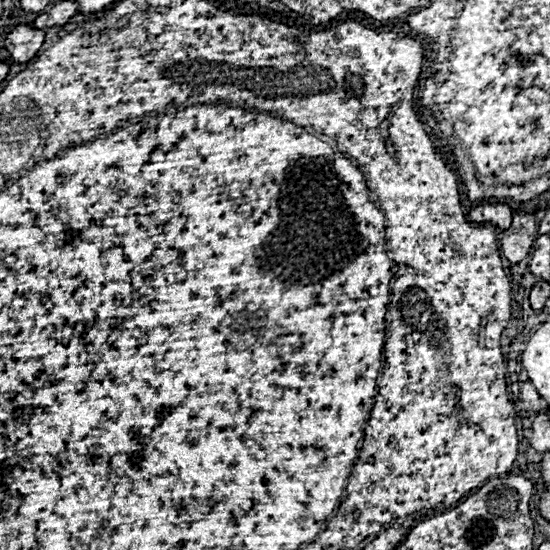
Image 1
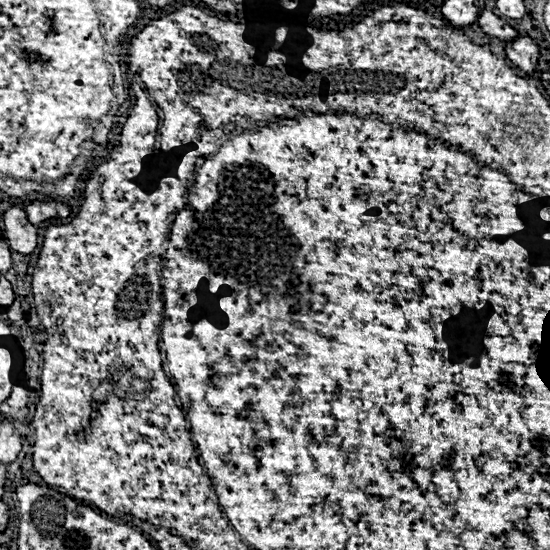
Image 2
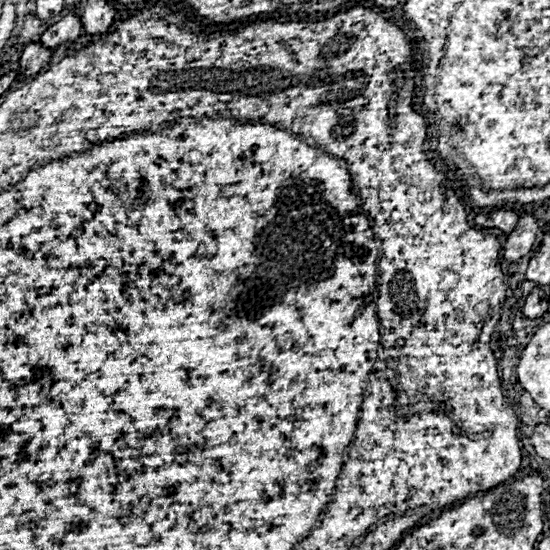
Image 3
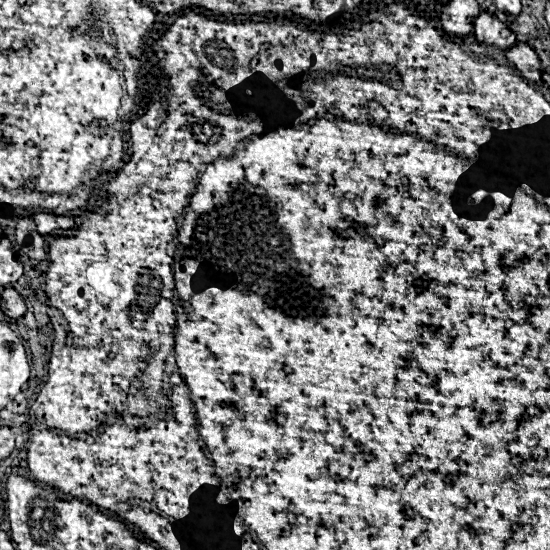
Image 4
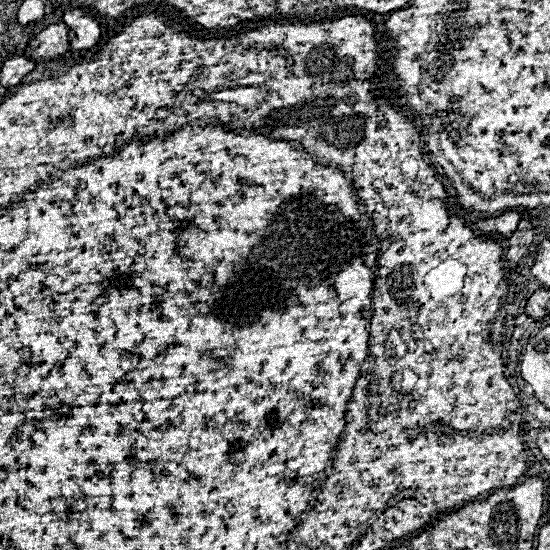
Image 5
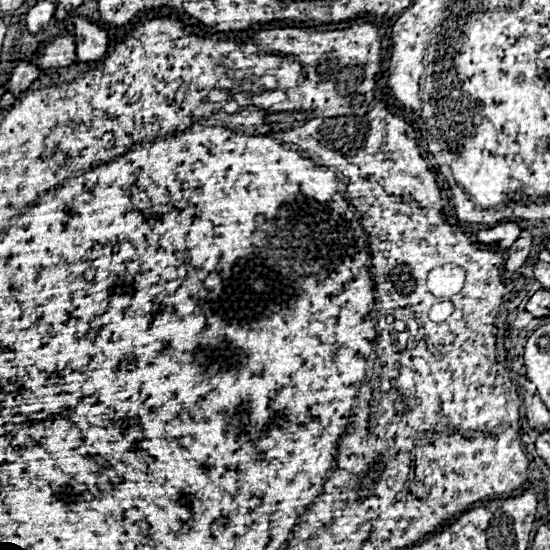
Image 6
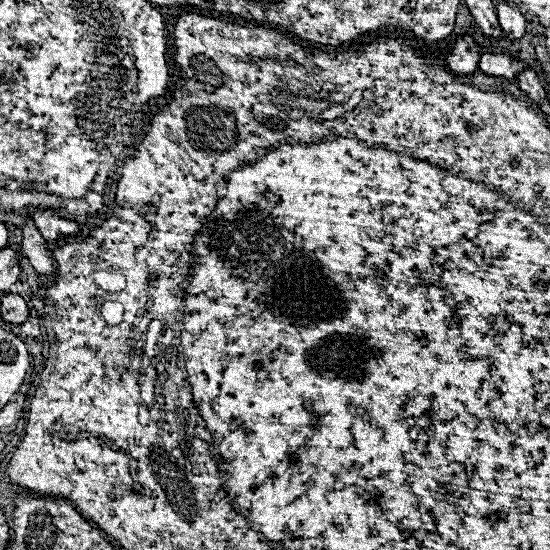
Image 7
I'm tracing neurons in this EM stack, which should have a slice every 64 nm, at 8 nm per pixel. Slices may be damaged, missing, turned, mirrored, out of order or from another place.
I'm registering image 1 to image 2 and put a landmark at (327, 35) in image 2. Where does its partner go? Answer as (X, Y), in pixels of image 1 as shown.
(237, 27)

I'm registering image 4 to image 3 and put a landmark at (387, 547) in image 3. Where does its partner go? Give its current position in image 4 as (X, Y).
(165, 545)

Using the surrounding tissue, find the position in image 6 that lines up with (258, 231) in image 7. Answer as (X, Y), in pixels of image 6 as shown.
(298, 227)

